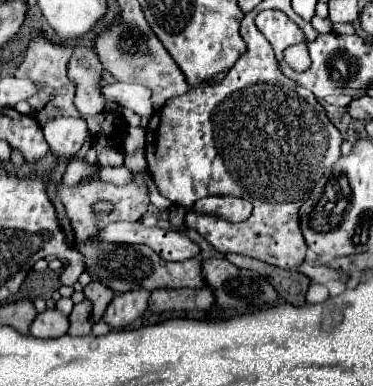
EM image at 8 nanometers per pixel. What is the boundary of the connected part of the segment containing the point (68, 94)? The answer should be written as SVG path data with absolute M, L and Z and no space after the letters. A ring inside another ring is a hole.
M32 28L30 30L30 44L28 44L28 52L24 56L24 62L18 66L16 70L16 78L30 78L32 82L38 82L38 86L42 86L42 90L38 90L38 94L34 94L28 104L32 106L34 112L44 112L52 118L58 116L80 116L80 112L74 106L74 84L68 80L66 76L66 66L68 60L72 56L72 46L60 46L54 44L50 40L44 38L42 30Z

